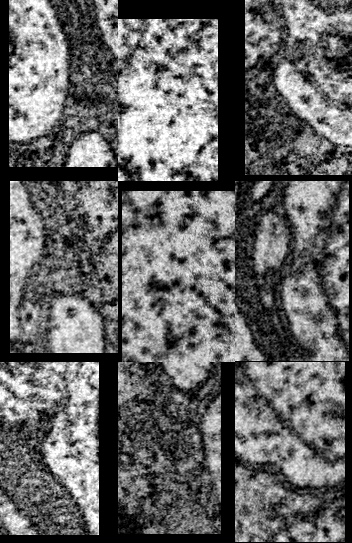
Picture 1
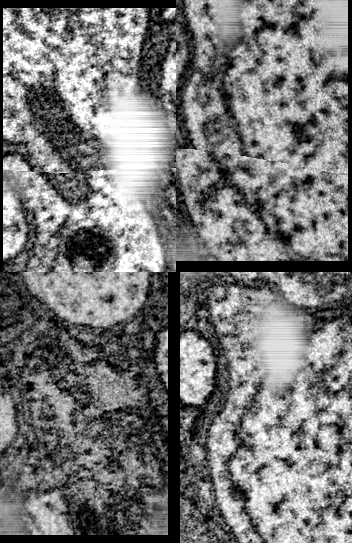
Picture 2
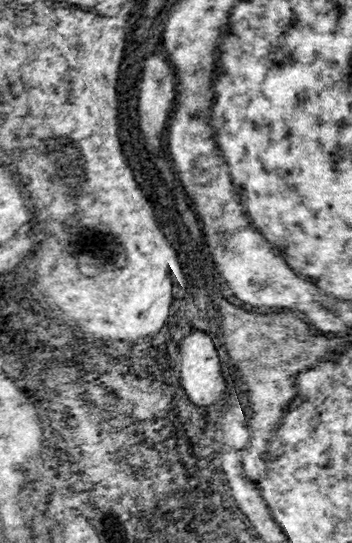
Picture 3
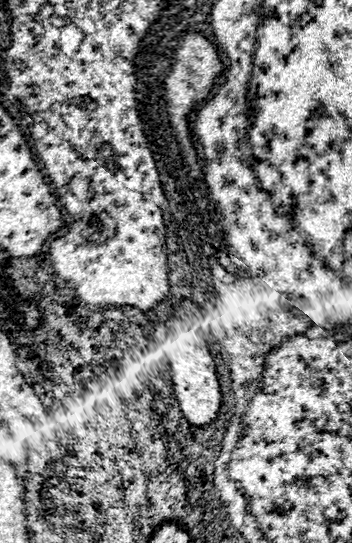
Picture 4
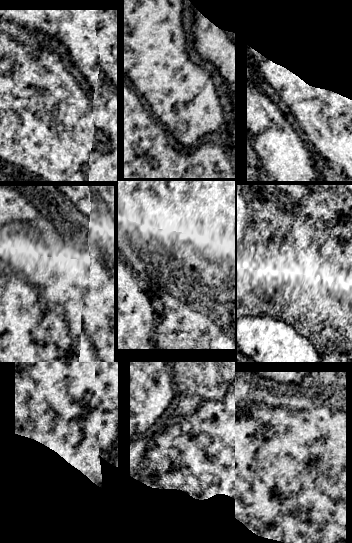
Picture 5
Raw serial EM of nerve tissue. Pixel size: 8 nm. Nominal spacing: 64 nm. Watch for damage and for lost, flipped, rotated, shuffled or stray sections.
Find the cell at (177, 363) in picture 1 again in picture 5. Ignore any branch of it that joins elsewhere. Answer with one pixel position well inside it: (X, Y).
(279, 347)

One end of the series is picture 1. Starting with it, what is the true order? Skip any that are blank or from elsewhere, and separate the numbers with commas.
1, 2, 3, 4, 5

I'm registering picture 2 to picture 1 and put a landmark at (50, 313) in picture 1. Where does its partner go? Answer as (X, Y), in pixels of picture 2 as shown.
(15, 495)

